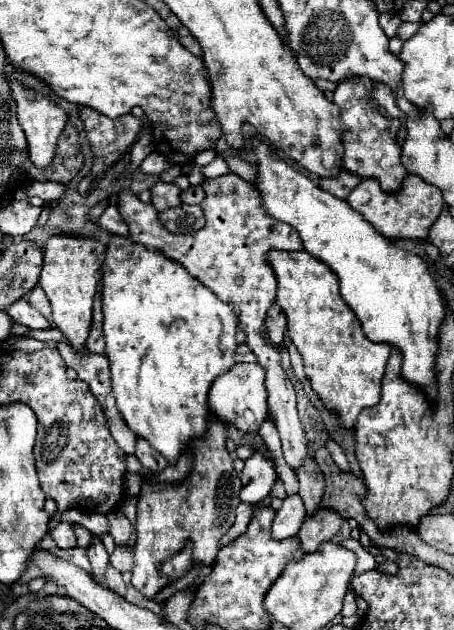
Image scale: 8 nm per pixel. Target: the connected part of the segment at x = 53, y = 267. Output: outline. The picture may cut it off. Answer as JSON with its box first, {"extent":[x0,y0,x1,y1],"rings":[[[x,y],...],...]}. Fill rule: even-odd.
{"extent":[39,233,105,349],"rings":[[[57,233],[51,235],[45,243],[43,253],[43,269],[39,277],[39,285],[45,291],[47,299],[53,307],[53,323],[57,329],[63,331],[67,343],[75,349],[83,349],[83,343],[89,335],[91,327],[91,313],[93,313],[93,299],[99,281],[101,261],[105,257],[105,245],[93,237],[81,237],[71,233]]]}

